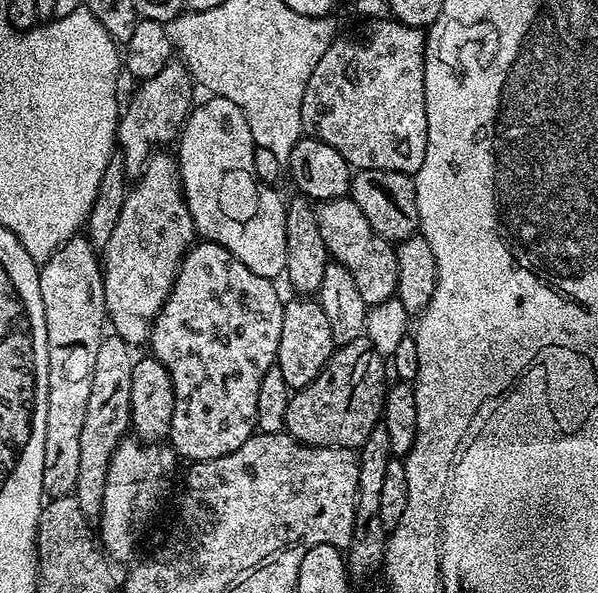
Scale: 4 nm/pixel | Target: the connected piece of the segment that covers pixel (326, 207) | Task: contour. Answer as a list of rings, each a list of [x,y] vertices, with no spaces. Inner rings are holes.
[[[349,197],[344,199],[327,199],[317,204],[316,210],[318,213],[318,224],[320,225],[320,237],[324,237],[326,252],[329,253],[333,262],[339,263],[354,278],[366,304],[375,305],[395,298],[398,290],[399,273],[398,256],[395,248],[387,240],[381,239],[372,229],[372,225],[368,225],[368,217],[364,217],[364,213],[360,213],[360,205],[356,205],[353,199]]]

